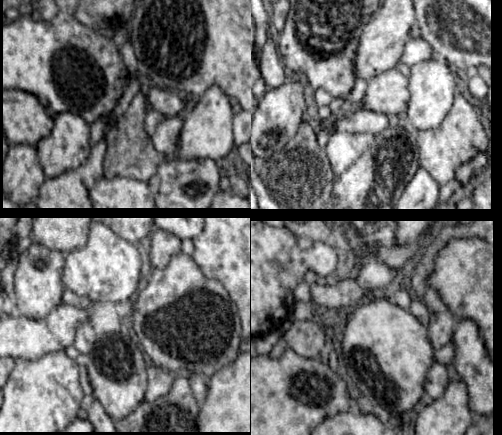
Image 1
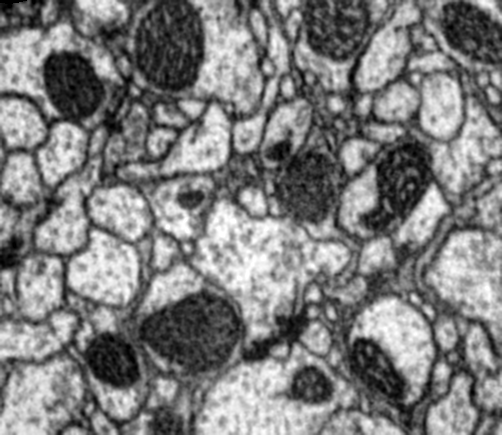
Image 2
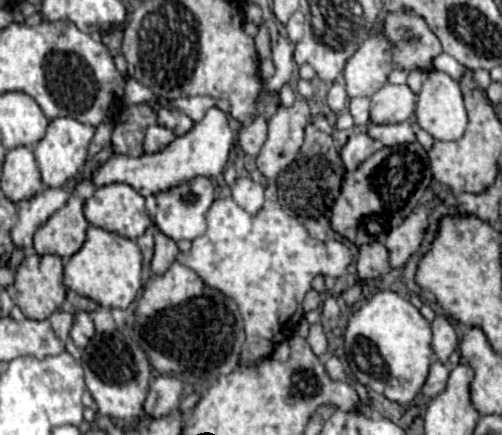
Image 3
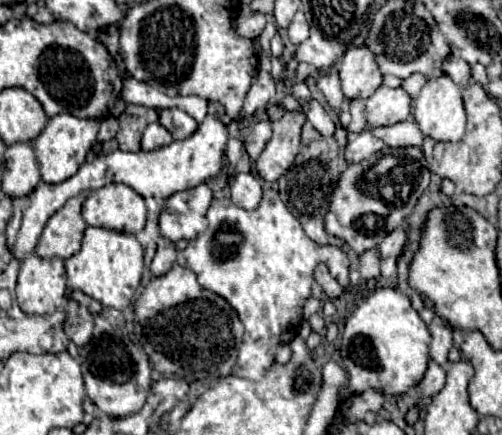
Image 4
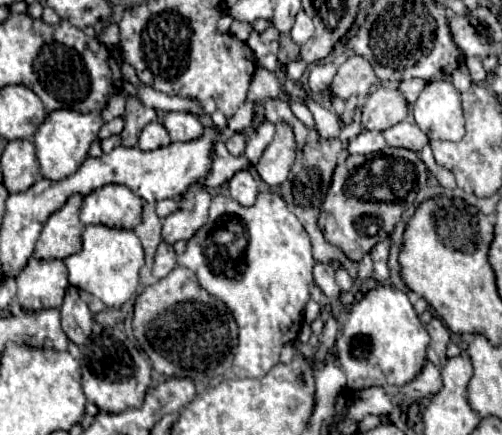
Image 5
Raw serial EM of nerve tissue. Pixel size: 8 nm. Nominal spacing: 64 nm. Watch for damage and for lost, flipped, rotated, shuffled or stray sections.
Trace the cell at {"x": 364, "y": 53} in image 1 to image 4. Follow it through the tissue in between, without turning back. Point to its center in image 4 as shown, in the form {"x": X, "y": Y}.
{"x": 360, "y": 77}

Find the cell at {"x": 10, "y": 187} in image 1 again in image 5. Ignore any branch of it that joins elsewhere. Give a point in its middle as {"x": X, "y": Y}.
{"x": 21, "y": 169}

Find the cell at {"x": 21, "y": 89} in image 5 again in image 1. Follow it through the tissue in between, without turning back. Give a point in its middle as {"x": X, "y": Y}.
{"x": 25, "y": 120}

